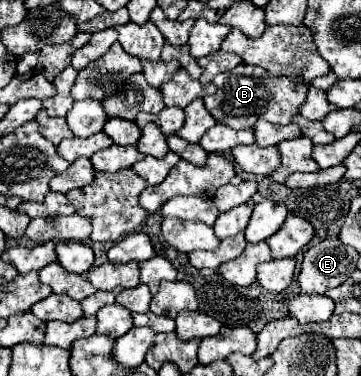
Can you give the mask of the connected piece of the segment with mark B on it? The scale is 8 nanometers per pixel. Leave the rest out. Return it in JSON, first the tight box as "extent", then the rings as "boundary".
{"extent":[203,63,307,129],"boundary":[[[241,63],[231,71],[215,75],[213,83],[217,85],[217,91],[213,95],[203,97],[203,103],[219,123],[225,123],[233,129],[253,127],[259,117],[263,117],[269,123],[289,125],[291,117],[299,113],[299,107],[305,101],[307,91],[305,83],[291,81],[285,77],[269,77],[267,71],[263,71],[263,67],[247,63]]]}

